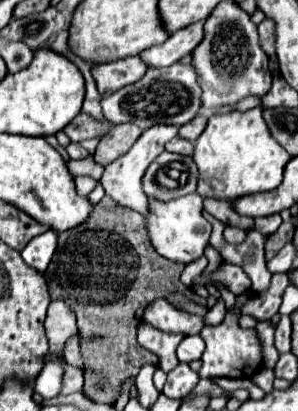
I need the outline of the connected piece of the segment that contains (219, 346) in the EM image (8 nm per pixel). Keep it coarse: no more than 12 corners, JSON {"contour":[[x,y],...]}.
{"contour":[[239,295],[201,329],[201,379],[251,379],[263,365],[255,329],[239,327]]}

